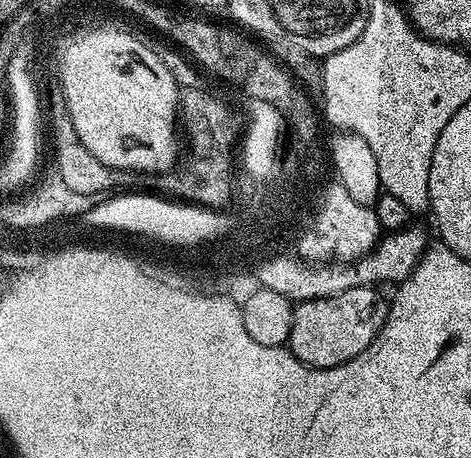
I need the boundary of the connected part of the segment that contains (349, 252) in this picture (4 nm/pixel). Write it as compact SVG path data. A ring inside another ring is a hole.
M332 182L320 200L320 209L317 210L312 225L300 236L298 252L303 259L317 264L329 262L351 264L373 251L381 235L382 229L376 217L375 207L354 202L346 186Z

